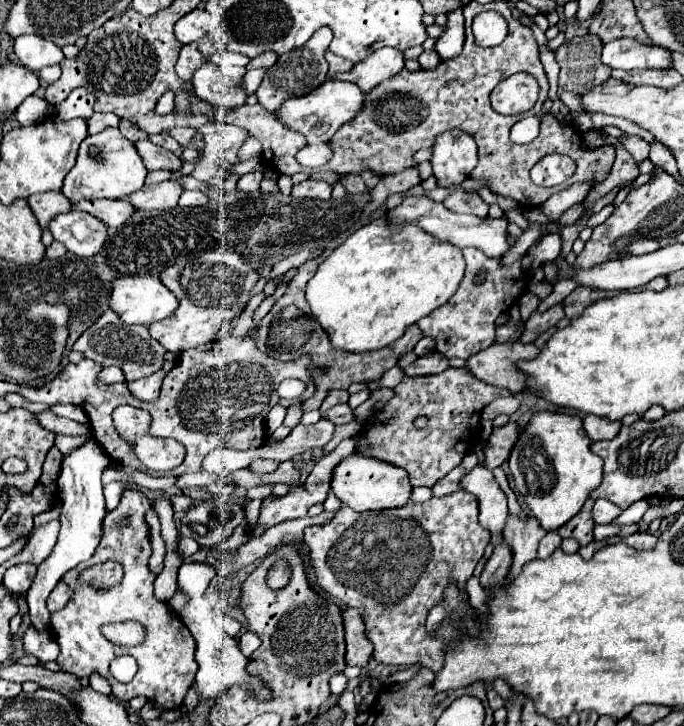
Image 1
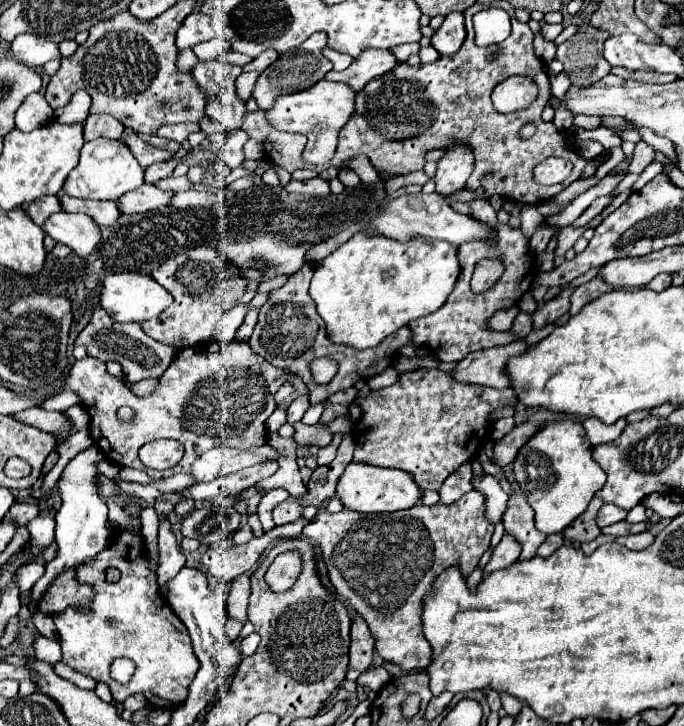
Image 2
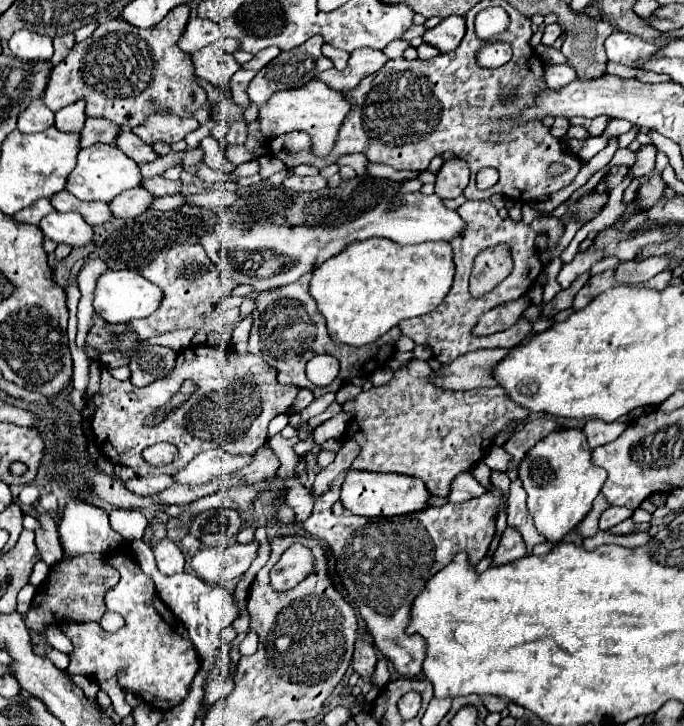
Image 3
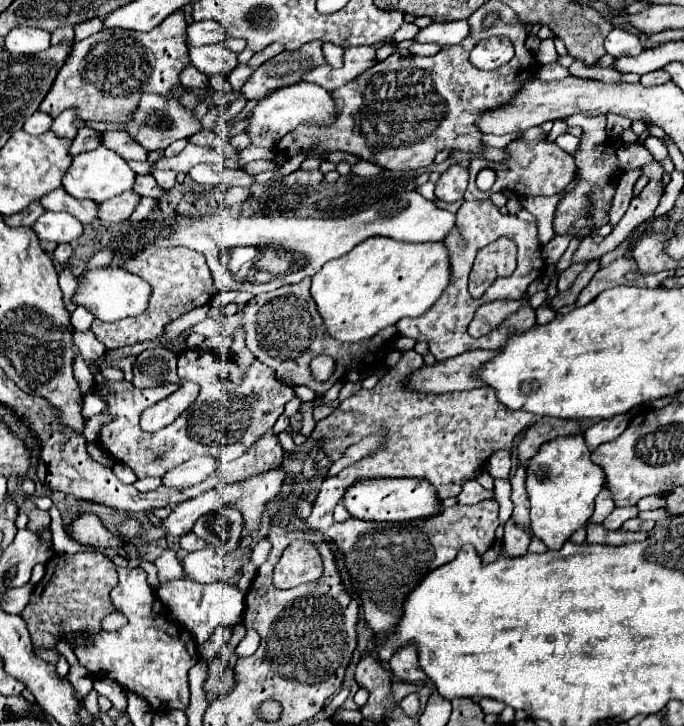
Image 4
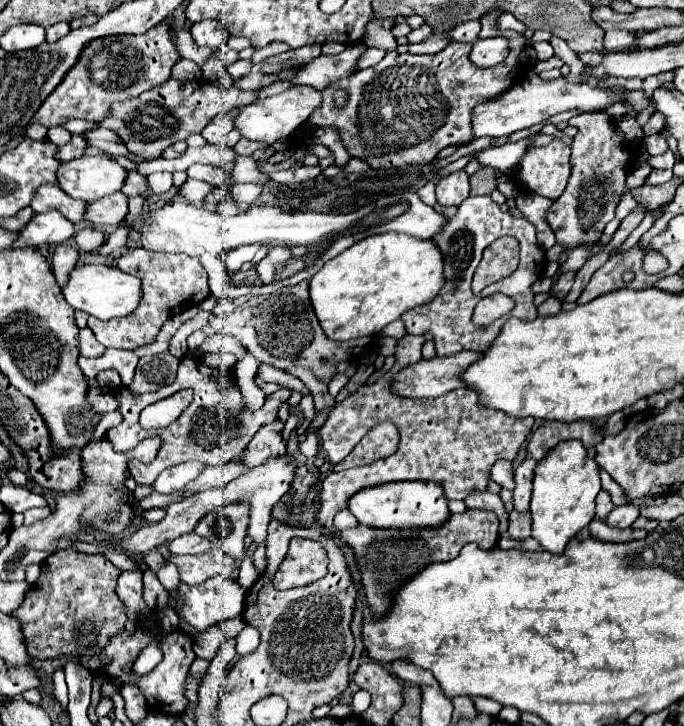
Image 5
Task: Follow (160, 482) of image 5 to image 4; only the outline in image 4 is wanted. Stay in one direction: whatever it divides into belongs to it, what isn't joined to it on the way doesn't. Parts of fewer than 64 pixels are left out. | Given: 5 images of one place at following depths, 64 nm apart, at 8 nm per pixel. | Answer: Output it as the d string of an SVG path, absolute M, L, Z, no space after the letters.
M198 456L188 462L184 462L180 468L174 468L162 476L164 486L184 488L192 484L200 484L208 476L212 476L216 470L220 470L220 462L214 456Z

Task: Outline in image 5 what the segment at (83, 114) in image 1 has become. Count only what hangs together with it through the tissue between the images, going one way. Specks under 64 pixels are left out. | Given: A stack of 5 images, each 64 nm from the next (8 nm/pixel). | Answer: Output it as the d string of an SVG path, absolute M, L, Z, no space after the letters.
M58 124L58 126L54 126L54 128L48 130L48 138L50 138L54 144L64 146L64 144L68 144L68 140L72 138L72 134L70 134L62 124Z

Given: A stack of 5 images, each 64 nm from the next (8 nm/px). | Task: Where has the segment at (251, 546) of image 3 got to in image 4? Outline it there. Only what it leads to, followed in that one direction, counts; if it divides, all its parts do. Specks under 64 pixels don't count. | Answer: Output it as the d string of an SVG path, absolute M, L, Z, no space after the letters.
M238 546L230 554L222 556L212 548L202 548L190 552L182 558L184 574L196 582L230 582L234 576L242 574L242 568L250 562L252 550L248 546Z

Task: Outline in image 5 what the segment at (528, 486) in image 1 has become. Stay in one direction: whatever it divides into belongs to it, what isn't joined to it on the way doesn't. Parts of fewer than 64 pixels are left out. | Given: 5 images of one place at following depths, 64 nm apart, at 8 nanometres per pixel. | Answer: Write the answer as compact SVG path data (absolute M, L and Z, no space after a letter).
M566 440L556 444L538 462L532 486L532 536L540 542L542 550L560 554L564 552L568 540L594 518L594 498L600 492L600 466L588 458L580 440Z

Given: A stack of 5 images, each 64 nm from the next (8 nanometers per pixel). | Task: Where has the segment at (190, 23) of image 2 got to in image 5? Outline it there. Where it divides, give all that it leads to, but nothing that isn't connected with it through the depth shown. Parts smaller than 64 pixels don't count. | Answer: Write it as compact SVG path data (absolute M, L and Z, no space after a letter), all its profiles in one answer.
M202 20L202 22L196 22L192 28L190 28L190 34L194 38L194 42L198 46L208 46L208 48L220 48L222 44L226 44L228 40L228 32L226 28L216 22L216 20Z

